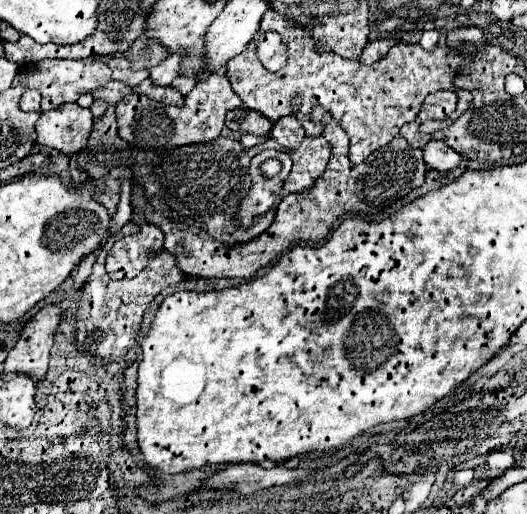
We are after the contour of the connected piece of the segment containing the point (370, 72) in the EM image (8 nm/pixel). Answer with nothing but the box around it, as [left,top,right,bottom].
[227,26,463,164]

